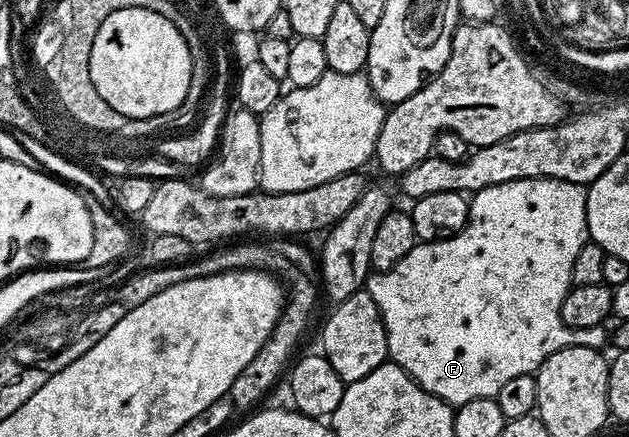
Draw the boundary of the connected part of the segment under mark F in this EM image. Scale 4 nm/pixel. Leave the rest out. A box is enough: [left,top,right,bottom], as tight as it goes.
[365,179,608,405]

